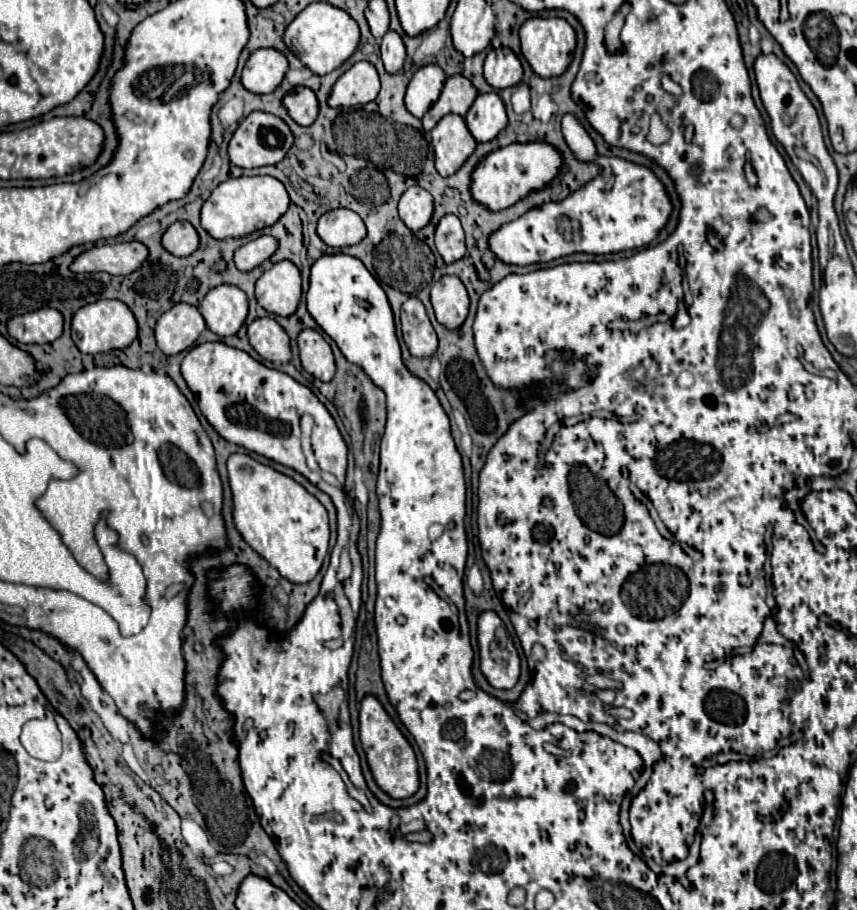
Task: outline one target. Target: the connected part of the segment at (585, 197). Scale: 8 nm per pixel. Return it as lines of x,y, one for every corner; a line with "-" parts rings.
603,157
599,165
601,165
601,173
595,179
591,179
587,185
577,189
573,195
569,195
567,199
557,203
543,203
541,207
535,207
525,215
521,215
519,219
507,223
505,227
493,231
493,235
489,237
491,253
497,255
501,263
533,265
533,263
547,263
579,251
607,255
607,253
639,249
643,245
649,245
665,227
673,211
671,199
663,183
657,179
657,175
649,167
635,165
621,157

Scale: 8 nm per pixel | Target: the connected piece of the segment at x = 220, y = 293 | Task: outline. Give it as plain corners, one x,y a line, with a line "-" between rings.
219,285
203,297
199,311
215,335
235,335
247,317
247,297
239,287

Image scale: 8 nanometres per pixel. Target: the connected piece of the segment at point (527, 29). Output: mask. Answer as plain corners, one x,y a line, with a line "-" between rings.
531,17
521,25
519,37
521,37
523,57
529,61
531,69
539,77
557,77
565,71
565,67
569,67
571,55
575,51
575,31
565,19
559,19
559,17
555,17
555,19

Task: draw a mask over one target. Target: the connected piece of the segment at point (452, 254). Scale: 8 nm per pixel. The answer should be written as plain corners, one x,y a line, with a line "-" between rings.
445,215
435,229
435,247
445,263
453,263
465,255
465,237
455,215

